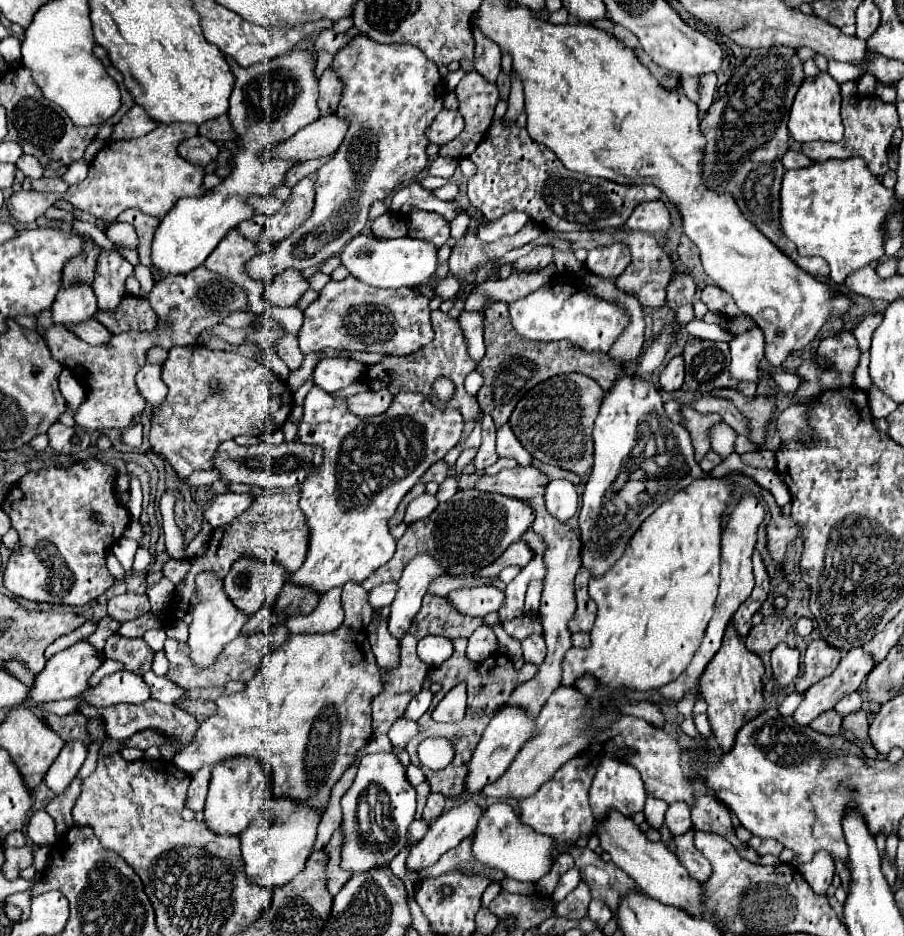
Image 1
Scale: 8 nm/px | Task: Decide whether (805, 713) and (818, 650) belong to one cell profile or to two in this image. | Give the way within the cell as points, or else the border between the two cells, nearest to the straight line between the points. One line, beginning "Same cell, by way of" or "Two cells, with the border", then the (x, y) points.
Two cells, with the border (804, 694), (815, 683), (819, 683), (821, 679), (828, 677), (835, 671), (837, 665), (841, 662), (844, 652)

